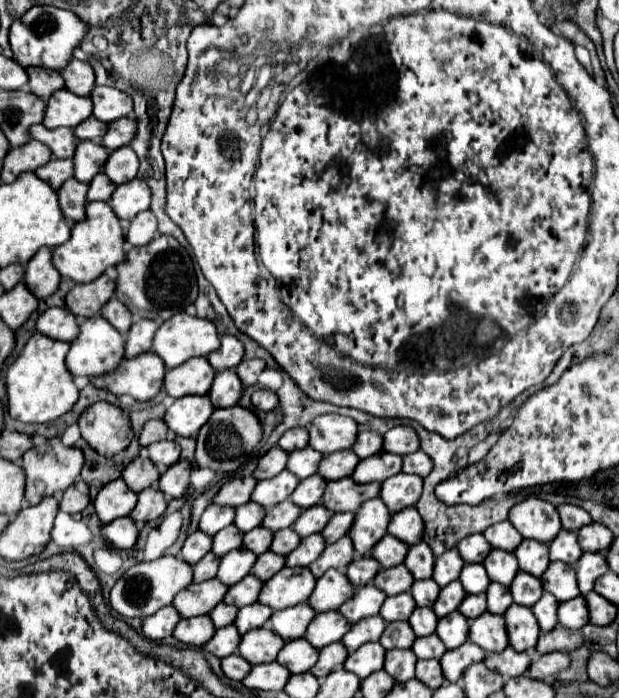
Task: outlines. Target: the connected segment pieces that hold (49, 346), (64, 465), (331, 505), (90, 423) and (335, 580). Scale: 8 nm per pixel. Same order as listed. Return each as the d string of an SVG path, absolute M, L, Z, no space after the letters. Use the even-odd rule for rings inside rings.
M35 333L29 339L21 355L7 369L7 409L13 419L23 423L47 423L71 411L79 399L79 389L65 365L69 347L71 345L67 341L55 341L41 333Z
M51 439L51 449L49 449L49 443L41 443L33 449L29 449L29 453L25 453L25 457L21 459L23 461L23 471L27 475L27 489L25 489L25 501L29 505L37 505L43 497L49 497L49 495L59 495L63 493L67 487L73 485L73 481L77 481L79 473L81 473L81 467L83 467L83 453L81 449L75 449L75 447L65 447L61 443L61 439Z
M351 477L329 481L323 495L323 505L333 513L339 513L339 511L355 513L361 507L361 503L365 503L365 499L377 497L379 489L381 489L381 483L361 485L351 481Z
M105 401L83 411L79 417L79 429L83 439L103 457L113 457L125 451L133 439L129 417L121 407Z
M329 569L321 579L317 579L317 585L309 597L309 605L317 609L317 613L325 611L337 611L345 601L353 597L353 585L345 577L345 573L337 569Z

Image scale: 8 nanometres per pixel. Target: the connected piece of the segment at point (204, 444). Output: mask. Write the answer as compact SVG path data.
M239 405L229 409L215 409L213 417L201 427L197 435L195 461L199 467L207 467L217 473L235 473L255 453L261 437L263 437L263 427L255 411Z

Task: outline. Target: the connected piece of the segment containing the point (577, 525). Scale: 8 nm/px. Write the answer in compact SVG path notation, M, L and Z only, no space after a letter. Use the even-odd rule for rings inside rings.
M563 503L557 507L559 515L561 515L561 523L563 523L563 529L569 529L569 531L579 531L581 527L589 525L593 519L589 517L589 513L577 505L569 505L569 503Z

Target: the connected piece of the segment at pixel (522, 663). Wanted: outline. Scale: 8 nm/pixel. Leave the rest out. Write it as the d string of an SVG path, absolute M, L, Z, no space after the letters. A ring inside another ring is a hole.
M507 647L503 653L489 653L483 661L491 671L497 671L501 673L505 679L511 679L511 677L519 677L519 675L525 675L531 667L531 657L523 651L515 651L511 647Z

